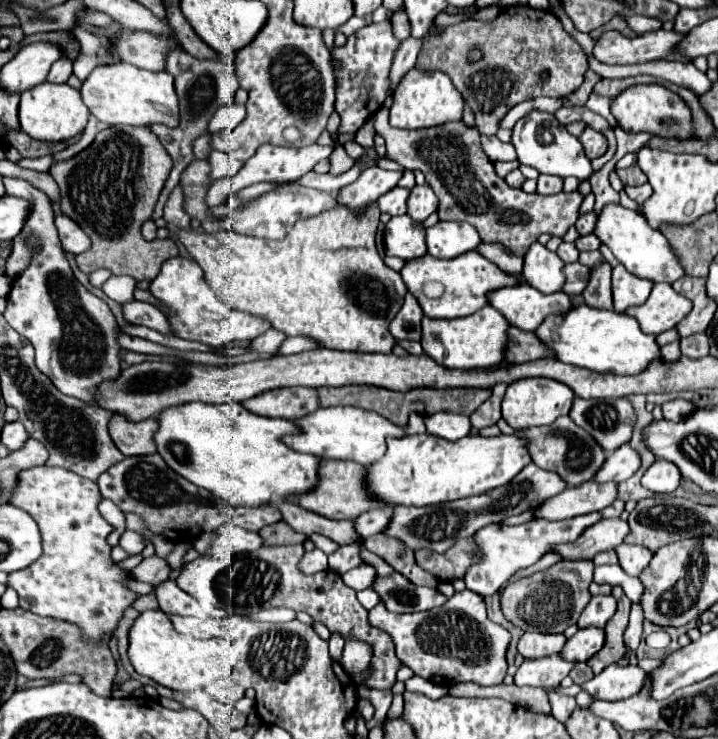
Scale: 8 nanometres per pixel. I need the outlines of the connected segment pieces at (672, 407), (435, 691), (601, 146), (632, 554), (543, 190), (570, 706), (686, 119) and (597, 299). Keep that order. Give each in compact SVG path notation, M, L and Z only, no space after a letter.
M674 399L674 401L664 403L662 409L664 409L664 419L668 419L668 421L682 421L682 419L686 419L696 407L694 407L690 401Z
M414 675L414 677L410 677L410 679L406 681L406 691L418 691L418 693L424 693L424 695L428 695L428 697L442 697L442 695L448 693L446 687L436 685L436 683L432 683L432 681L426 681L426 679L418 677L418 675Z
M584 127L582 135L578 139L584 145L584 153L586 153L588 159L596 159L596 157L604 155L606 149L608 149L606 137L600 131L594 131L592 127Z
M628 543L618 545L616 553L618 553L618 559L620 559L622 569L624 569L626 573L634 575L634 577L638 577L638 573L650 563L650 559L652 559L652 555L654 555L654 553L650 553L650 549L646 549L646 547L628 545Z
M540 175L536 191L540 195L556 195L562 191L562 179L554 177L554 175Z
M548 691L548 695L552 697L552 715L564 723L570 717L568 713L572 713L576 707L576 699L568 697L568 695L560 695L556 691Z
M650 83L650 85L634 85L622 91L614 101L612 101L612 115L616 117L618 125L624 131L650 131L658 137L678 137L678 139L692 139L692 117L688 105L672 93L670 89Z
M602 263L600 267L592 269L588 287L586 287L584 293L582 293L586 305L596 307L596 309L612 309L610 271L612 271L612 267L610 267L608 263Z

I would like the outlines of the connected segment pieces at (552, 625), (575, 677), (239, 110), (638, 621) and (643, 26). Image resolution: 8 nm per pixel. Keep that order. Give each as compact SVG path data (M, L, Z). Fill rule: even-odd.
M560 561L546 571L534 573L530 577L516 579L506 585L502 591L500 607L504 617L520 627L522 631L538 631L538 633L564 633L566 627L574 625L582 613L582 609L590 601L590 583L592 583L594 563L592 561Z
M576 663L576 667L572 669L570 677L572 677L572 681L574 681L576 685L582 685L582 683L590 681L590 679L594 677L594 673L592 673L592 669L590 669L586 663Z
M230 103L226 107L220 107L216 111L216 115L210 121L210 133L218 133L218 131L232 131L236 129L242 121L246 119L246 105L240 103Z
M632 603L630 610L629 623L624 633L625 645L631 648L634 652L639 646L642 637L642 621L644 621L643 611L640 611L642 607L638 603Z
M624 17L624 21L638 35L646 33L646 31L656 31L662 27L662 23L658 19L650 19L650 17Z

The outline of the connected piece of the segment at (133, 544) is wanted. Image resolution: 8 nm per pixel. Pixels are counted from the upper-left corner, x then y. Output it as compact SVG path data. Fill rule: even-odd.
M124 531L124 535L120 537L120 547L122 547L128 555L138 555L138 553L142 553L142 549L144 549L144 541L142 541L142 537L140 537L138 533L134 533L134 531Z

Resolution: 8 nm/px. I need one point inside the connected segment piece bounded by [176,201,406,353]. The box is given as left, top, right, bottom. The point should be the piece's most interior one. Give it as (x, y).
(325, 280)

